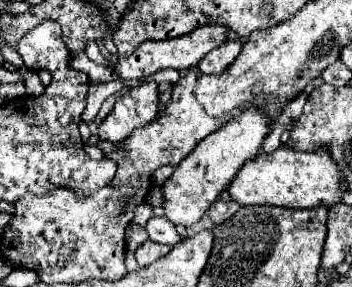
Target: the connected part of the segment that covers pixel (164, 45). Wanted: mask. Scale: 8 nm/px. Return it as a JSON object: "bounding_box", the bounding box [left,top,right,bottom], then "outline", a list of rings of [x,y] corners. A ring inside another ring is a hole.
{"bounding_box":[115,25,227,81],"outline":[[[205,25],[205,27],[197,27],[197,31],[191,31],[189,35],[181,35],[181,39],[167,39],[167,41],[157,41],[157,43],[143,43],[141,47],[137,47],[127,59],[119,59],[115,65],[115,71],[121,79],[131,81],[131,79],[141,79],[147,77],[159,69],[171,67],[171,69],[189,69],[195,67],[209,51],[221,47],[221,43],[227,41],[227,27],[221,25]]]}

